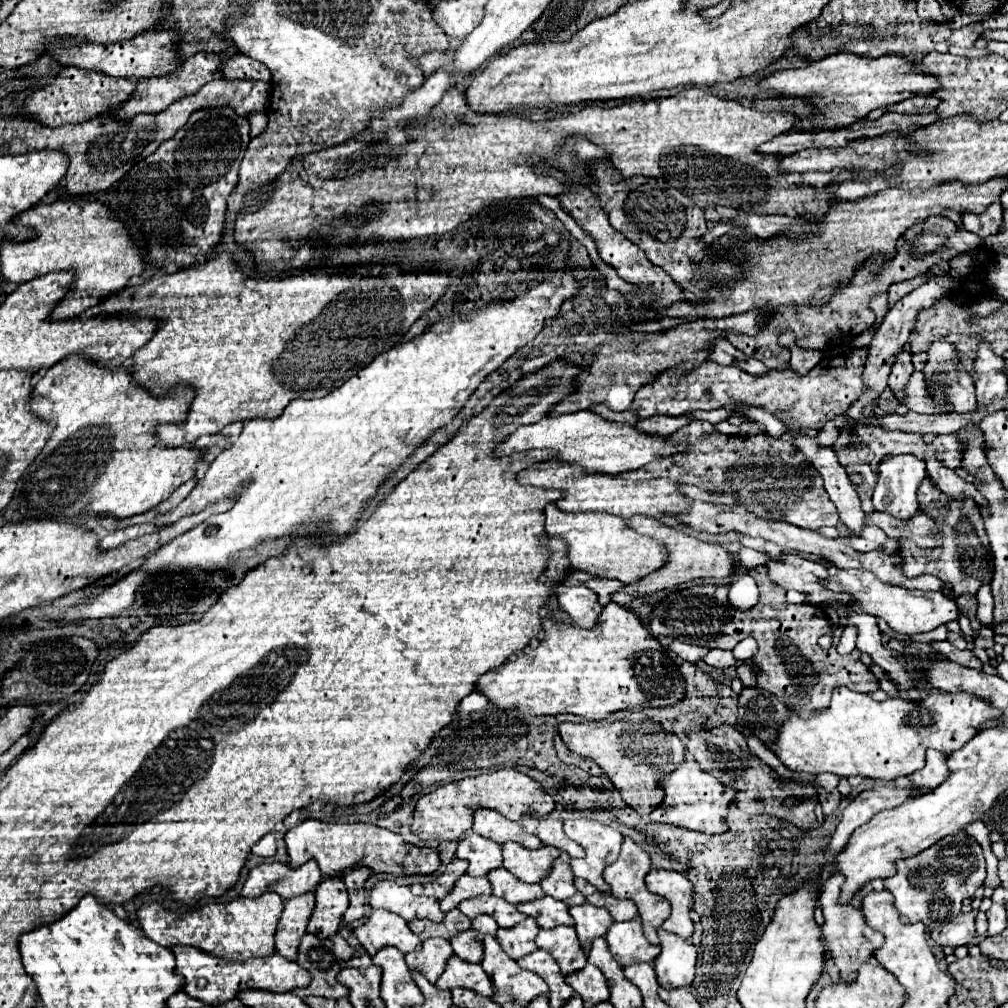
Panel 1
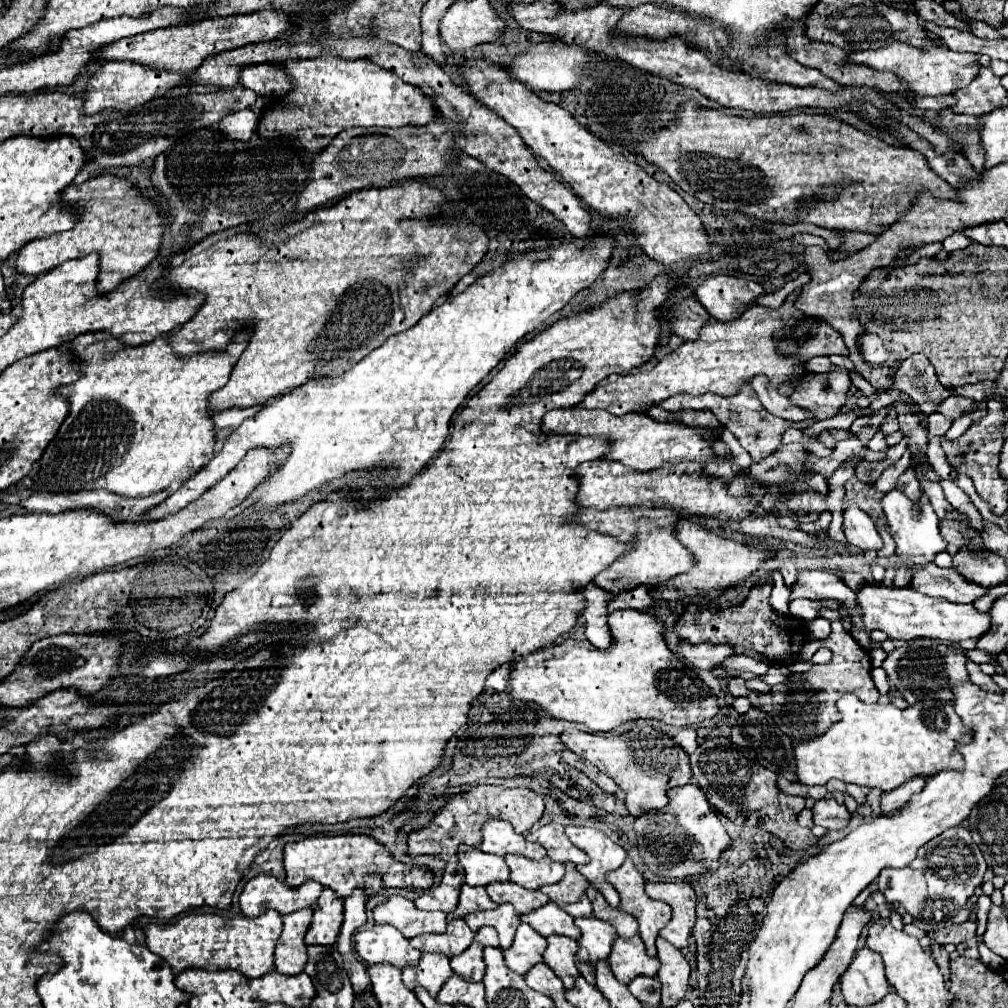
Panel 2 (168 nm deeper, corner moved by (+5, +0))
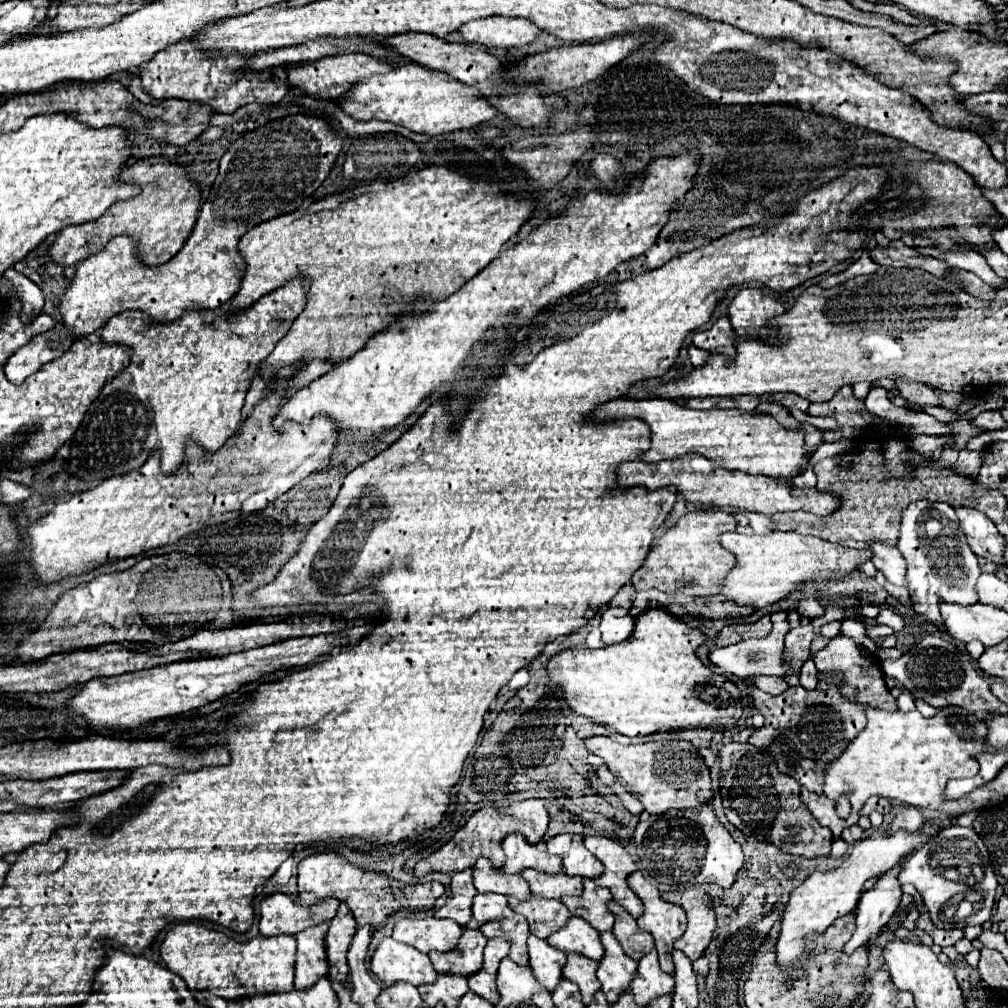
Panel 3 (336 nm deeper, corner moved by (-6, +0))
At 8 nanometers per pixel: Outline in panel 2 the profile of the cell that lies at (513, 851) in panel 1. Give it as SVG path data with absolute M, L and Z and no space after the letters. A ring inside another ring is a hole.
M507 855L505 861L511 869L511 881L525 889L539 889L543 885L559 883L565 875L565 865L547 857L541 861L531 861L521 855Z

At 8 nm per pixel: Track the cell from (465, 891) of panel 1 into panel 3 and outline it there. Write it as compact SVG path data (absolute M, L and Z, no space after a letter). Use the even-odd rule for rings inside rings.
M478 893L474 897L474 905L472 905L472 921L466 927L478 929L486 921L504 919L504 917L512 917L512 915L514 915L514 911L510 909L510 905L508 905L504 895Z

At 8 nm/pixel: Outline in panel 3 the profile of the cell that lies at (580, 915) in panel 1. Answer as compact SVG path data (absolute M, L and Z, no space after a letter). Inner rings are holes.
M602 931L600 941L604 945L604 957L598 967L598 981L602 983L606 999L614 1003L614 999L618 999L618 995L628 989L636 971L636 961L622 951L612 931Z

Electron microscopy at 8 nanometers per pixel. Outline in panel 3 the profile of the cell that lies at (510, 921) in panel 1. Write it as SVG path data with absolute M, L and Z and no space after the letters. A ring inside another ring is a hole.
M514 915L512 919L496 919L490 923L484 923L480 931L490 937L504 937L510 943L508 957L518 965L528 965L528 949L526 939L530 935L528 923L524 915Z

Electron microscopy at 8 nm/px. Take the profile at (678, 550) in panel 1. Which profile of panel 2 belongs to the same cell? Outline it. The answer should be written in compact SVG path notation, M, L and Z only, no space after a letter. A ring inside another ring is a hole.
M689 519L679 523L677 537L695 555L695 567L685 575L677 575L677 579L671 579L663 587L651 589L651 595L657 599L681 601L683 597L693 597L693 595L709 595L709 597L719 595L719 593L727 591L729 587L743 585L749 575L753 575L755 571L761 569L761 563L765 559L771 559L775 555L773 549L765 549L765 547L757 547L757 545L745 545L745 543L725 539L725 537L709 531L705 525L693 523Z

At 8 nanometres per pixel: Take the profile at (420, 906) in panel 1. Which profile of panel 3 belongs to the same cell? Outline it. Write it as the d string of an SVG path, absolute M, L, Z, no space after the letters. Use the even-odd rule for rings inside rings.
M414 915L400 917L392 933L396 941L418 947L422 953L428 953L432 949L450 951L456 947L460 935L462 927L450 919L414 917Z

